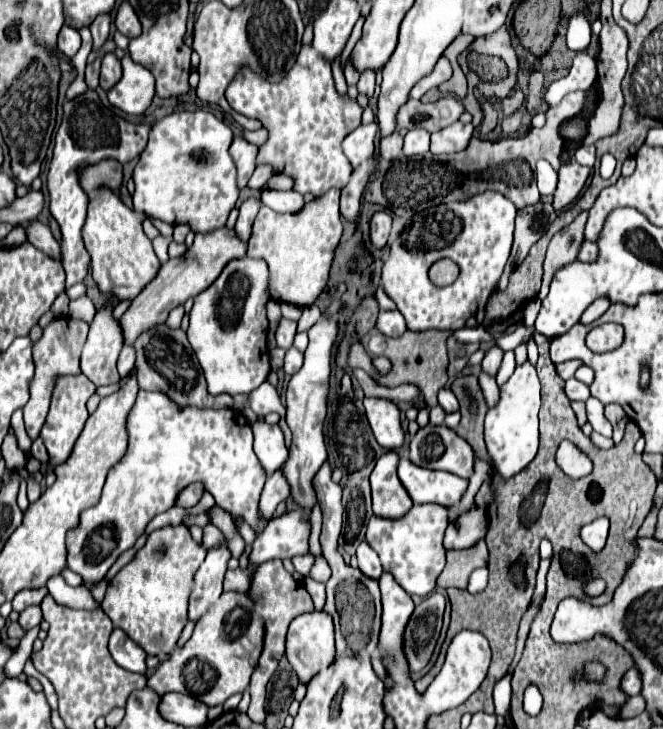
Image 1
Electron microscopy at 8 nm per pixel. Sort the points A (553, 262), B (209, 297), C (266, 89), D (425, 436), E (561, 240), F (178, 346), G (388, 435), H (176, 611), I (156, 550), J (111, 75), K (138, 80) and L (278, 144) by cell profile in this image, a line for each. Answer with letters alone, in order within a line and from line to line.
A E
B
C L
D
F
G
H I
J
K

